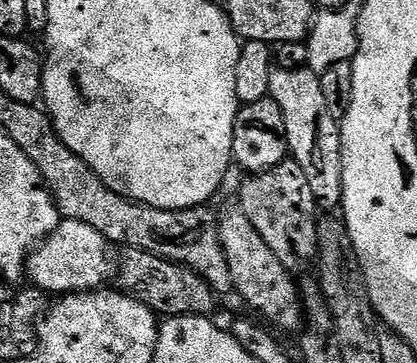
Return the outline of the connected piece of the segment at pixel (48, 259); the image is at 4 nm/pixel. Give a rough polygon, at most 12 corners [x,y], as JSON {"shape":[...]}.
{"shape":[[61,220],[32,250],[31,284],[49,295],[95,291],[113,246]]}

